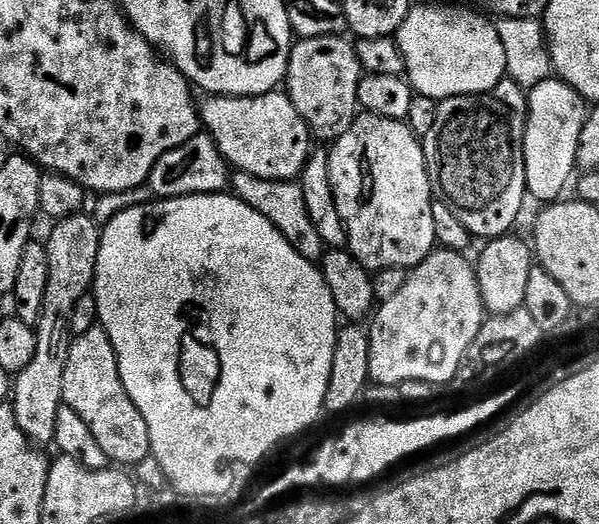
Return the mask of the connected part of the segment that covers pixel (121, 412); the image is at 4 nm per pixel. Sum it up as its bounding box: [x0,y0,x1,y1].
[63,326,151,466]

